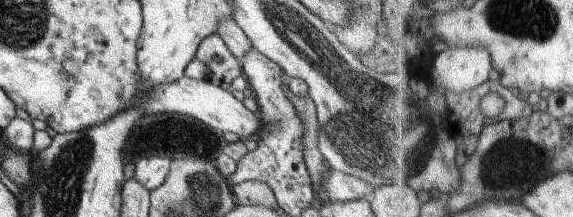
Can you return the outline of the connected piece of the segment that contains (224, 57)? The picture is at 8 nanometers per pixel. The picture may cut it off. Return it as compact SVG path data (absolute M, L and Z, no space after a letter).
M213 33L201 41L195 59L203 61L203 65L209 67L211 75L208 81L225 91L231 92L231 82L242 75L241 64L218 33Z

